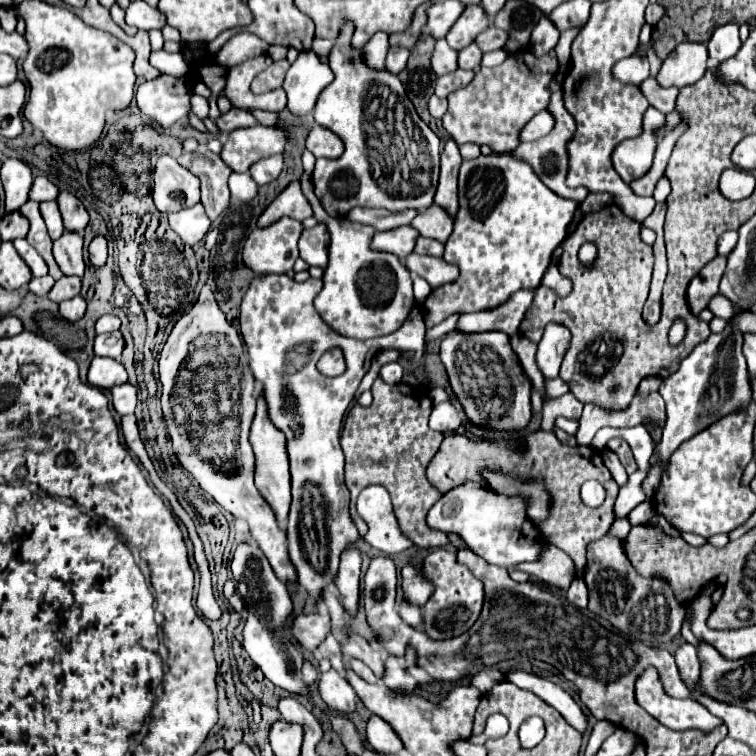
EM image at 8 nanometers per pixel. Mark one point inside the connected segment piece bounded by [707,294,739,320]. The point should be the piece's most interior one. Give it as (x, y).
(720, 306)

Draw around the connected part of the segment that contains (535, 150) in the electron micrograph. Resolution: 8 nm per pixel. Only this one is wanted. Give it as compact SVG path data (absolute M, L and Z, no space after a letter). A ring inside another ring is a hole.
M561 90L555 92L555 94L551 94L547 112L555 118L553 130L547 136L535 140L535 142L521 144L517 150L513 150L513 156L519 156L519 158L527 160L535 168L535 174L541 178L541 182L547 188L551 188L557 196L569 198L569 200L575 200L575 202L583 202L585 196L589 194L585 188L567 188L565 186L565 176L567 176L567 148L565 148L565 144L575 134L575 120L571 120L571 114L563 108L563 94L561 94Z

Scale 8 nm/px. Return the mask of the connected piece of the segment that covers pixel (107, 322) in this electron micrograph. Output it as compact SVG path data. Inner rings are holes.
M105 314L105 316L101 316L101 318L97 320L97 332L99 332L99 334L101 334L101 332L119 330L119 326L121 326L121 320L119 320L117 316L113 316L113 314Z

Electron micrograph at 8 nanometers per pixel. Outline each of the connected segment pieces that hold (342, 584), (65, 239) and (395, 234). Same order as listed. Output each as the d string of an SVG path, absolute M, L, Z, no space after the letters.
M347 548L341 554L339 572L335 576L335 586L343 596L341 604L349 616L357 614L359 606L359 578L361 578L361 552L357 548Z
M65 232L53 244L53 256L59 268L67 276L83 276L85 274L85 260L83 260L83 236L77 232Z
M399 226L387 232L375 232L371 240L371 250L389 252L389 254L395 254L399 260L403 260L413 252L417 236L419 234L411 226Z

